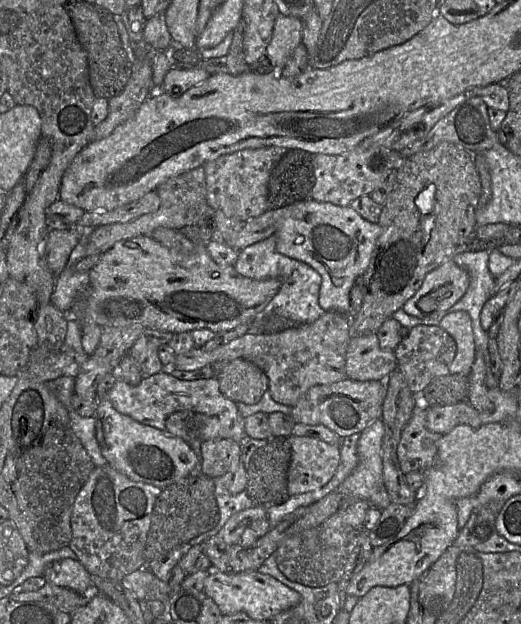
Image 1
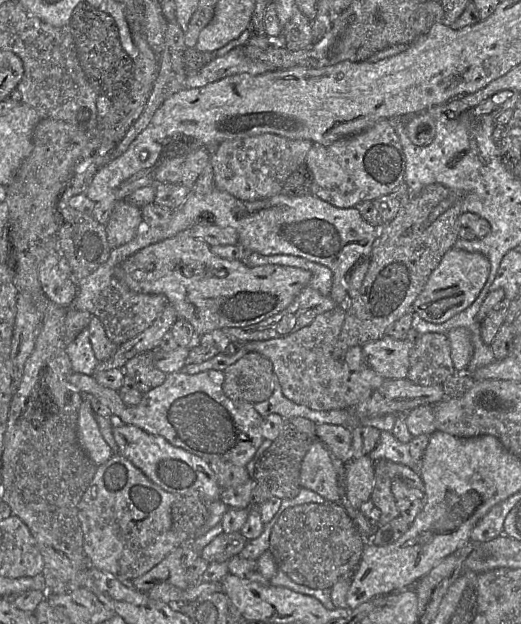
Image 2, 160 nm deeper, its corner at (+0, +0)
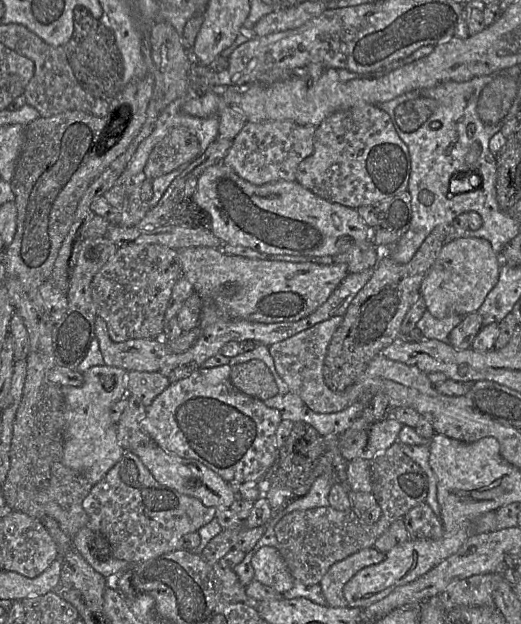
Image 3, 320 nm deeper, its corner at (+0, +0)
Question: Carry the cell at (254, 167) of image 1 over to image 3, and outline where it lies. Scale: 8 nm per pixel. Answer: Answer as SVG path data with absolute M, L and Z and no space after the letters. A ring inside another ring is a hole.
M292 121L247 122L233 139L222 162L239 177L256 186L296 181L298 165L313 153L316 129Z

